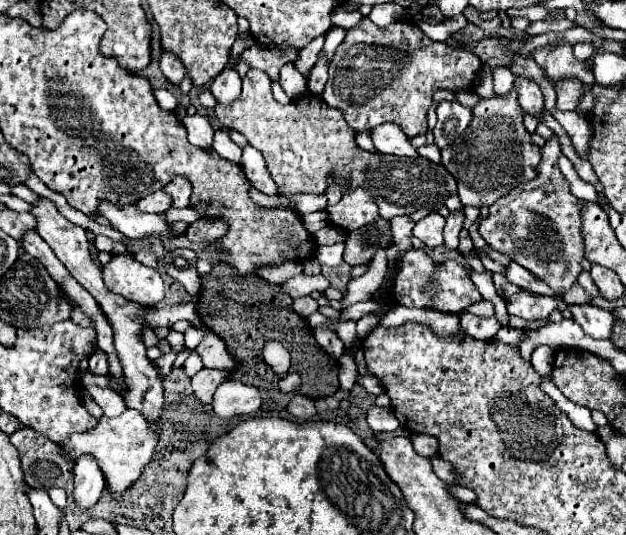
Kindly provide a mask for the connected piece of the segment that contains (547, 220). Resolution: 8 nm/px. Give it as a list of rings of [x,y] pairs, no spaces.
[[[554,136],[542,148],[536,178],[512,188],[506,196],[490,206],[490,216],[480,222],[480,236],[488,246],[500,254],[512,256],[514,262],[536,274],[550,288],[564,294],[582,272],[580,260],[584,258],[582,240],[582,208],[584,200],[572,196],[570,184],[558,168],[560,144]]]

